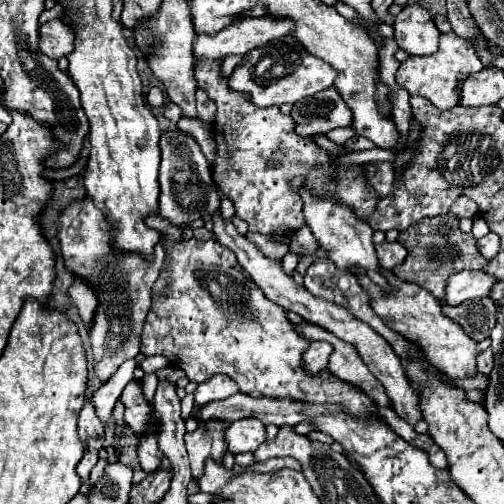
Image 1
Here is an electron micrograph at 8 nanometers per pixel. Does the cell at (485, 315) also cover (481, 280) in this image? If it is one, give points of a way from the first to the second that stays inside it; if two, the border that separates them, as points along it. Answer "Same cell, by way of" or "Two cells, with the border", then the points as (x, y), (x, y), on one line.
Two cells, with the border (443, 304), (450, 307), (460, 306), (461, 304), (463, 304), (463, 302), (466, 301), (473, 301), (474, 299), (488, 297)

